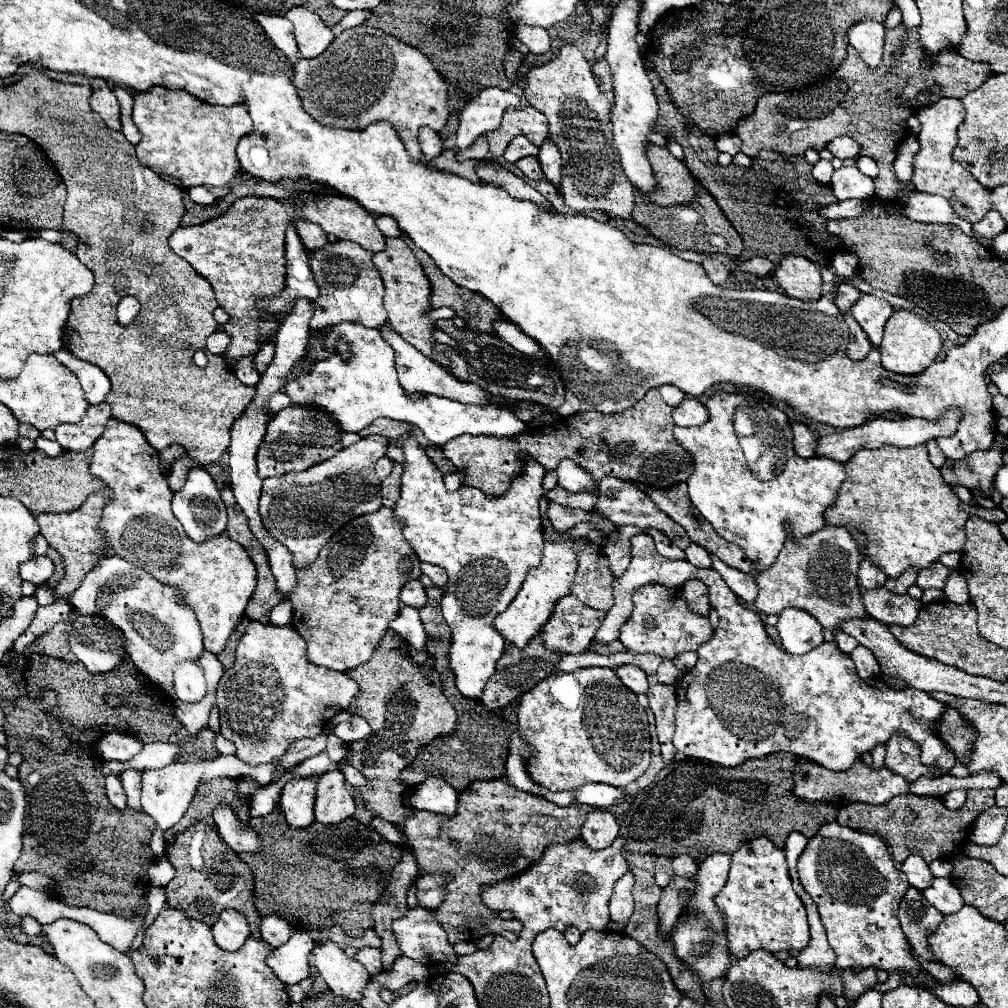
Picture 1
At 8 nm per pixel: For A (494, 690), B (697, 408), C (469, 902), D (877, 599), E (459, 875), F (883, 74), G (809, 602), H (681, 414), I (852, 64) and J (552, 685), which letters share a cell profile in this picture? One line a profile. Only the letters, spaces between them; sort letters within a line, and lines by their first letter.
A
B H
C E
D
F I
G
J

